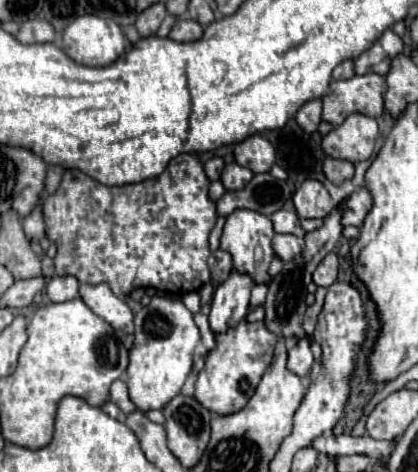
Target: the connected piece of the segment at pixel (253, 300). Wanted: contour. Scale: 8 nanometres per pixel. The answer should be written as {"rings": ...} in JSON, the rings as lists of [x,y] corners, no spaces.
{"rings":[[[255,284],[252,289],[251,297],[250,297],[250,307],[258,307],[259,305],[263,304],[268,292],[268,285],[267,284]]]}

